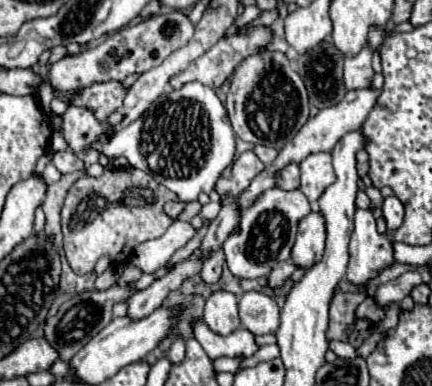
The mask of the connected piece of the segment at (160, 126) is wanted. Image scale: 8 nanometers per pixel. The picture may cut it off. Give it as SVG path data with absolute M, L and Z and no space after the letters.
M190 82L182 90L162 94L142 118L114 134L106 144L92 146L92 150L108 158L124 156L134 168L144 170L156 182L176 192L176 202L166 206L166 214L176 218L184 206L196 202L202 192L210 194L216 180L232 164L234 132L216 92L200 82Z

